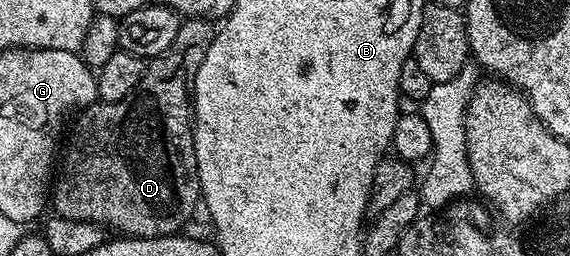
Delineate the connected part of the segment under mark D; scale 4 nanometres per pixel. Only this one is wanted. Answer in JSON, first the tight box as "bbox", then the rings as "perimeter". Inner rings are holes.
{"bbox":[52,20,215,237],"perimeter":[[[183,20],[172,47],[145,62],[140,83],[136,83],[134,90],[124,95],[124,99],[95,103],[77,114],[78,122],[74,125],[66,158],[63,161],[61,158],[60,172],[52,185],[52,209],[54,205],[53,212],[57,216],[95,221],[100,226],[119,229],[119,234],[131,237],[169,237],[185,230],[182,228],[186,220],[200,205],[192,86],[200,63],[204,63],[204,55],[208,55],[215,32],[215,26],[209,20]]]}

